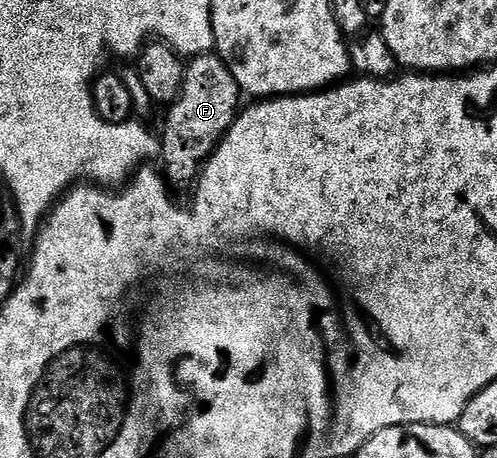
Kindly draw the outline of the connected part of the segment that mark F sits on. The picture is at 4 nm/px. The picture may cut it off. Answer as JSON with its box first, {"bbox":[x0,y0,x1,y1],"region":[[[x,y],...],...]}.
{"bbox":[160,54,242,187],"region":[[[197,54],[185,65],[182,92],[176,101],[167,107],[168,119],[164,122],[164,134],[160,138],[160,153],[162,155],[163,173],[173,187],[195,184],[204,173],[204,164],[212,157],[212,153],[220,147],[221,140],[228,129],[234,124],[237,114],[242,109],[242,91],[238,80],[234,80],[234,72],[220,59],[219,54]]]}

